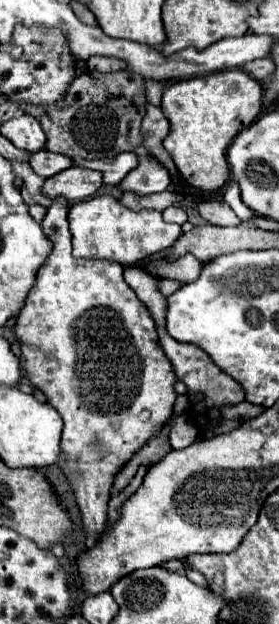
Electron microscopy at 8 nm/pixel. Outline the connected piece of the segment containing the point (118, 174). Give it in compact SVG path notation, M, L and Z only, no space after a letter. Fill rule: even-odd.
M119 153L115 157L105 157L103 161L87 161L87 159L73 159L73 165L83 165L83 169L95 169L103 173L105 185L117 185L133 167L137 167L135 153Z

